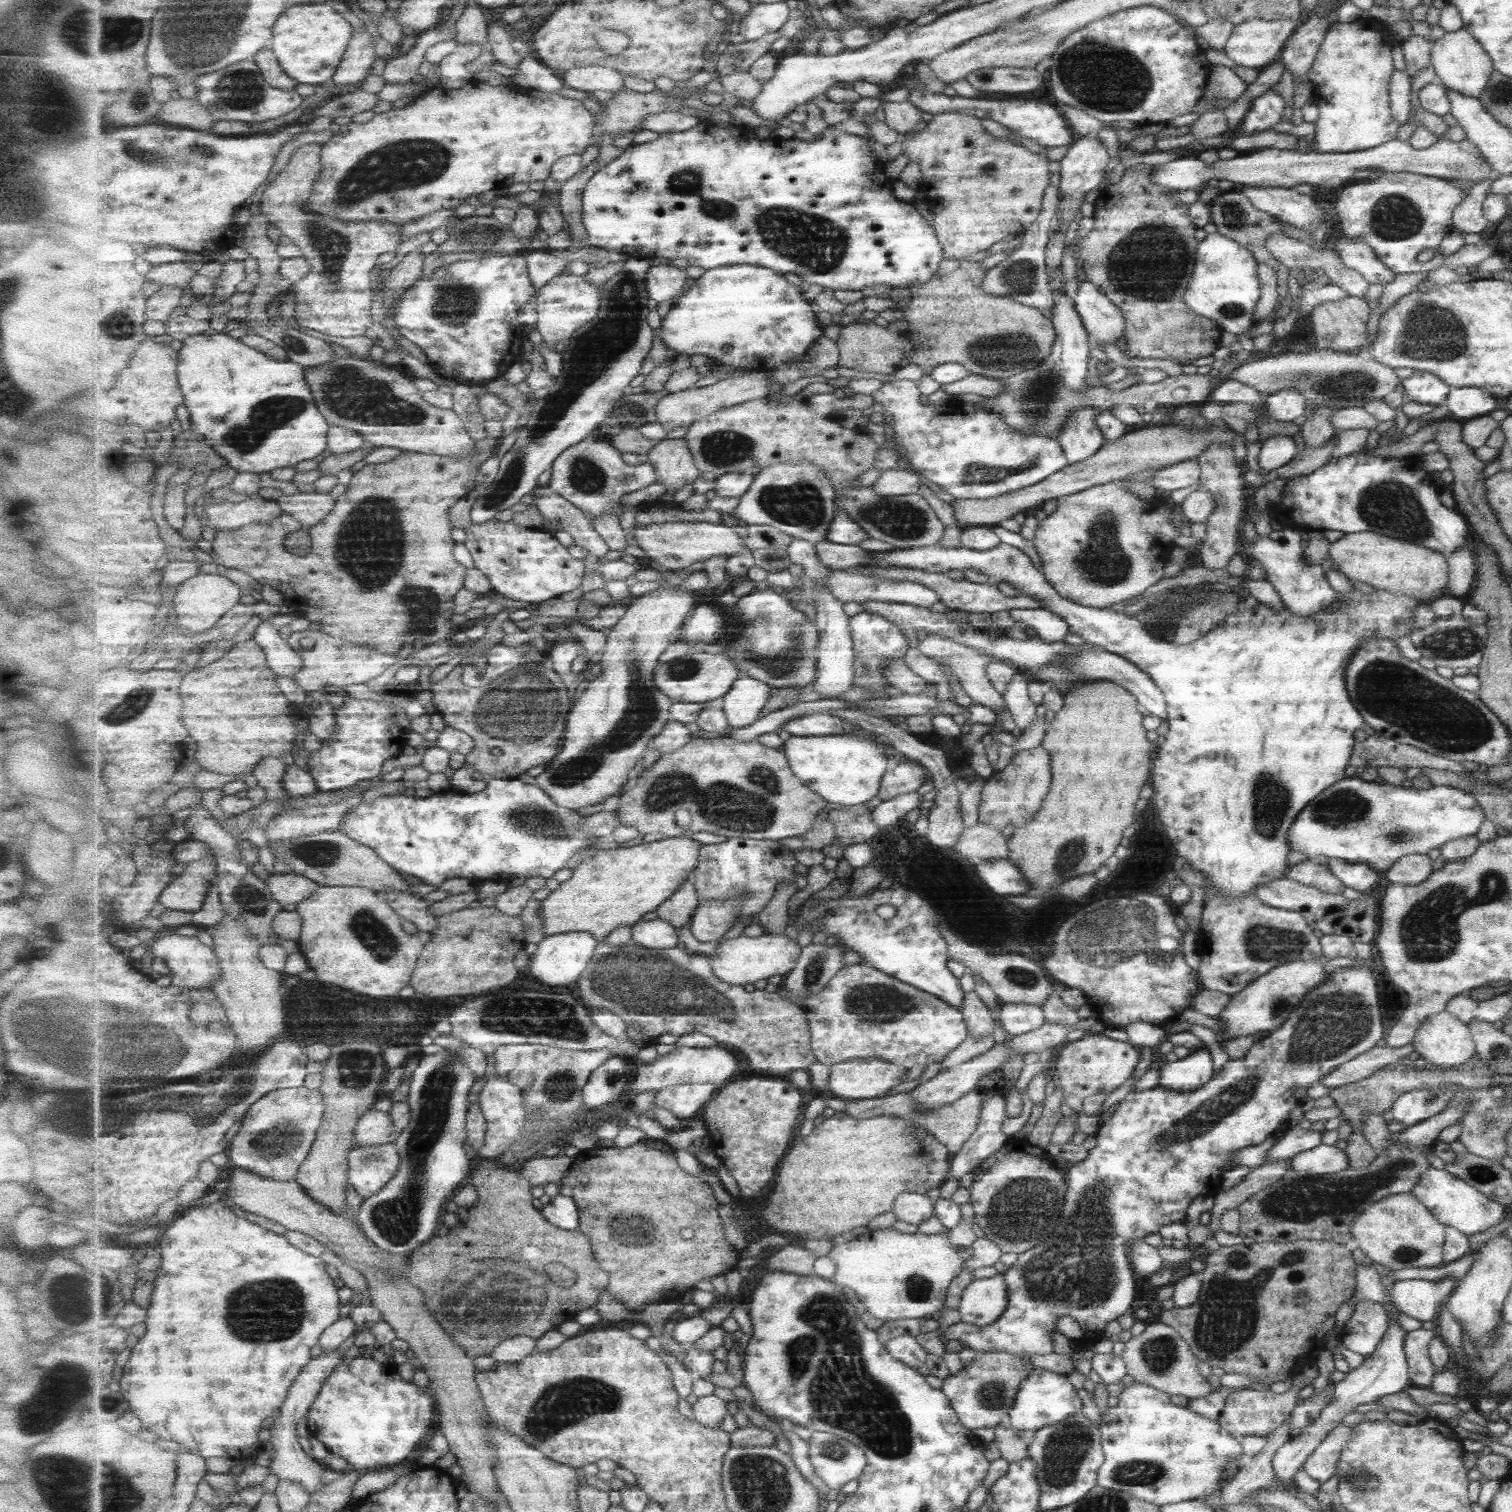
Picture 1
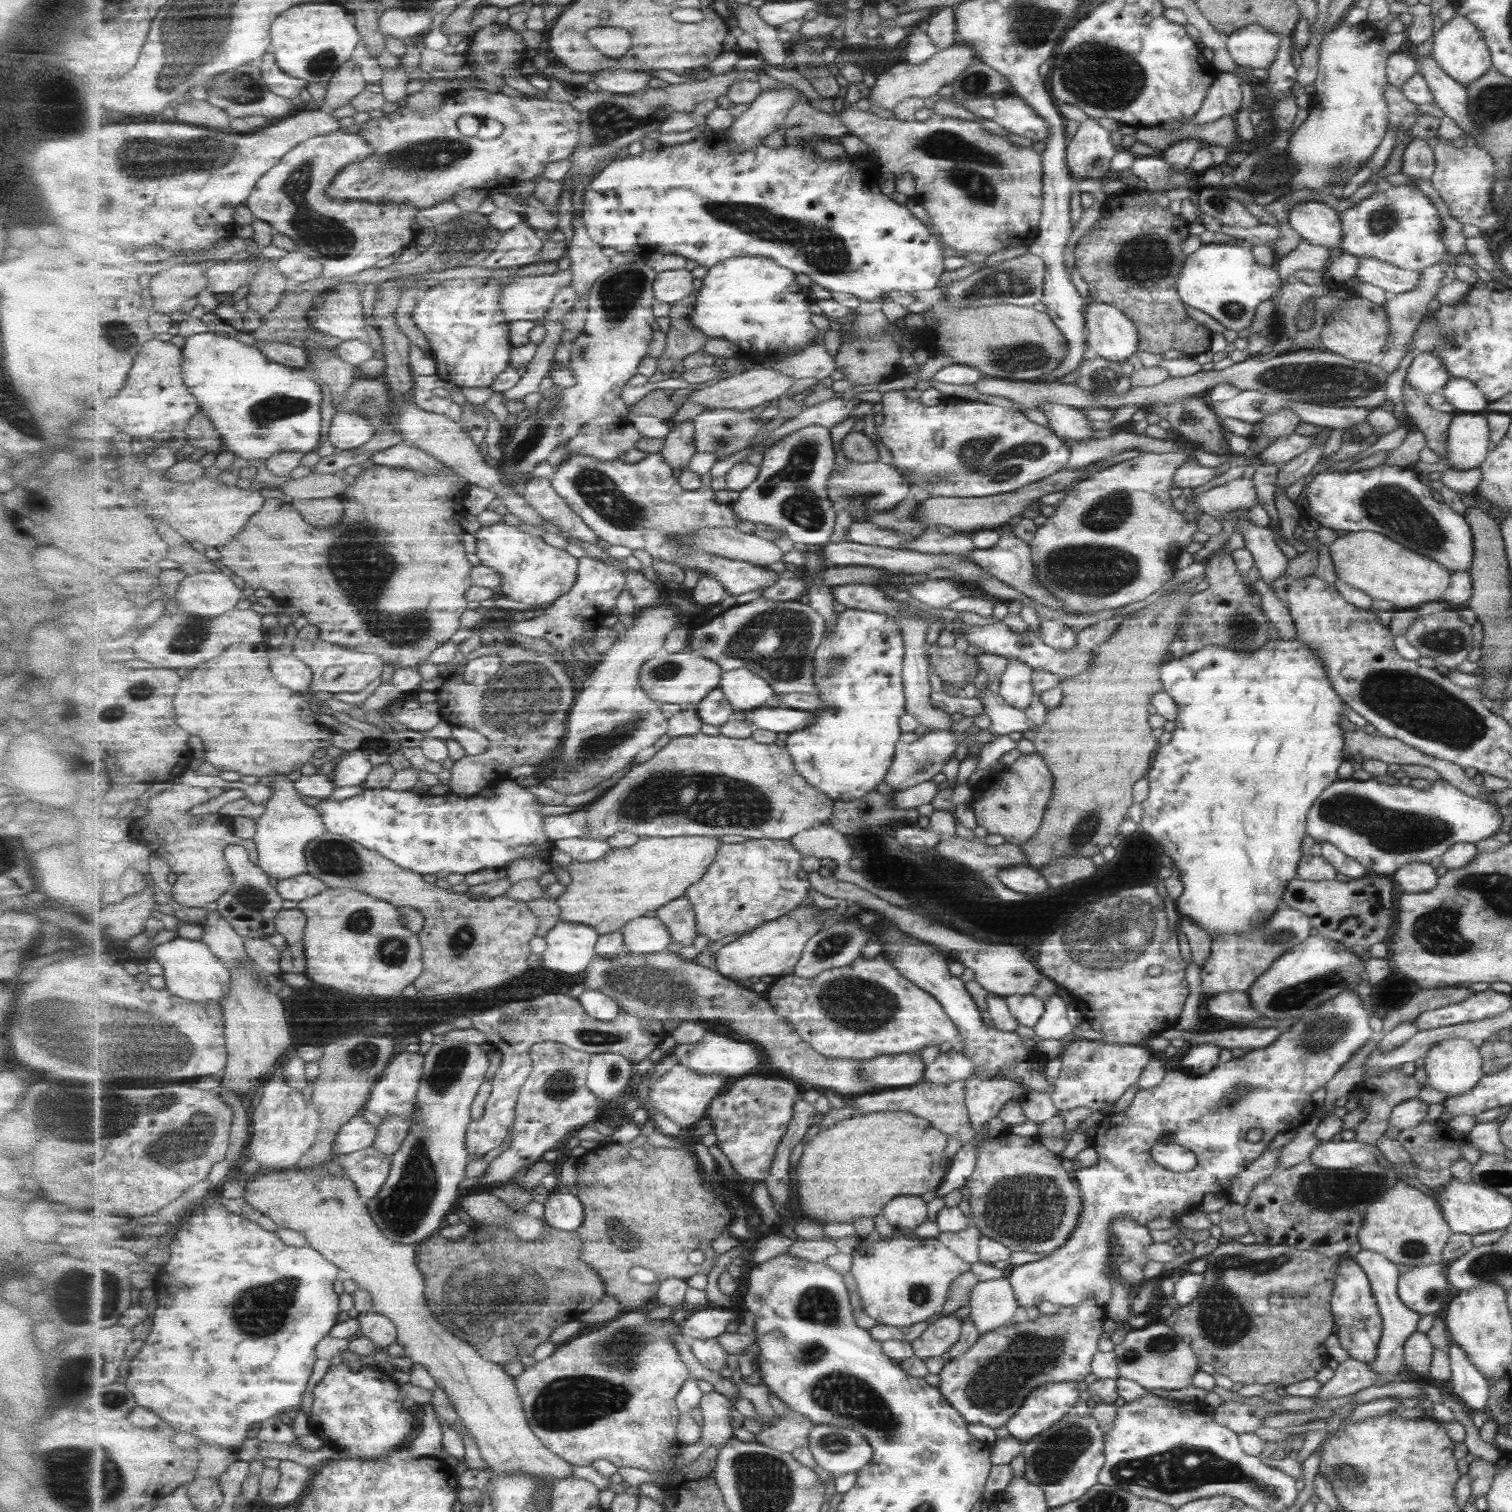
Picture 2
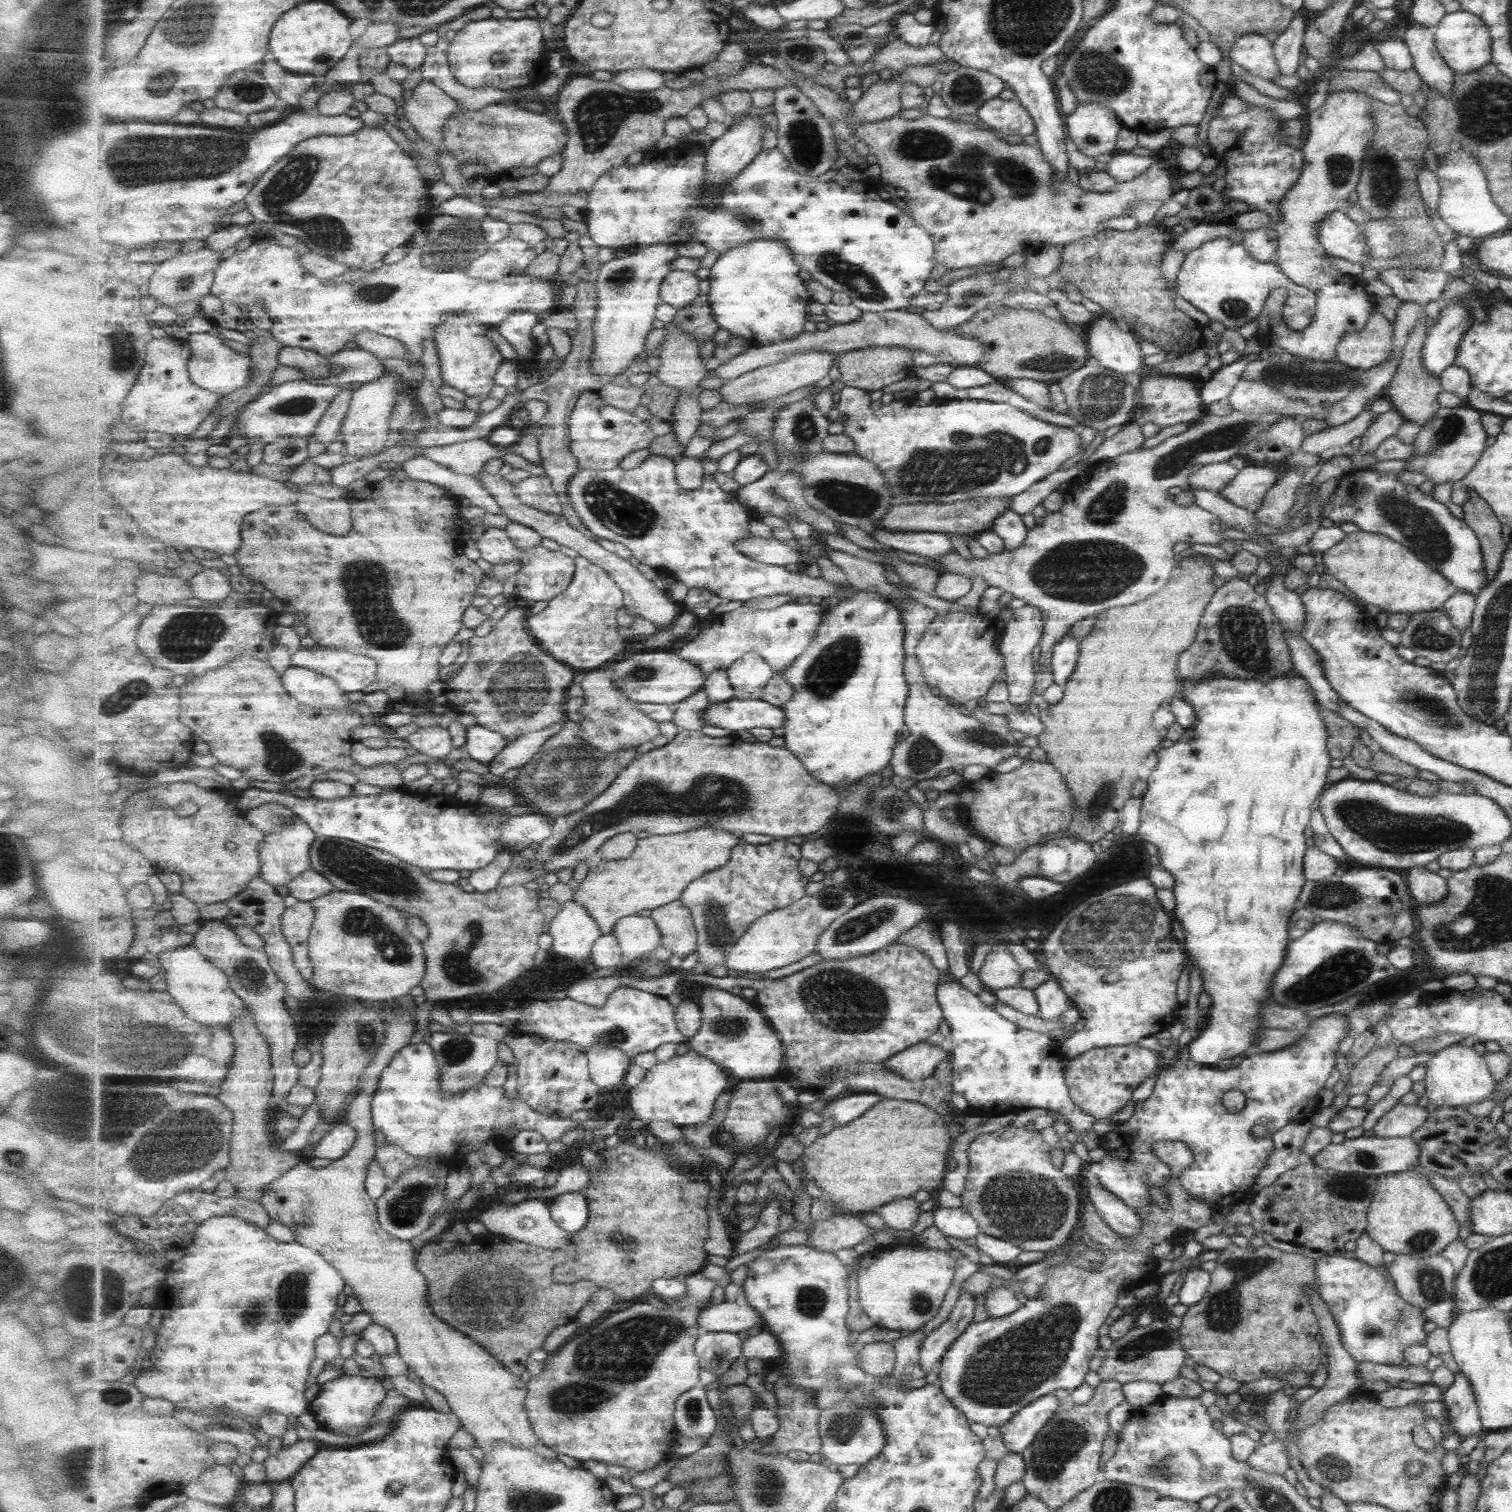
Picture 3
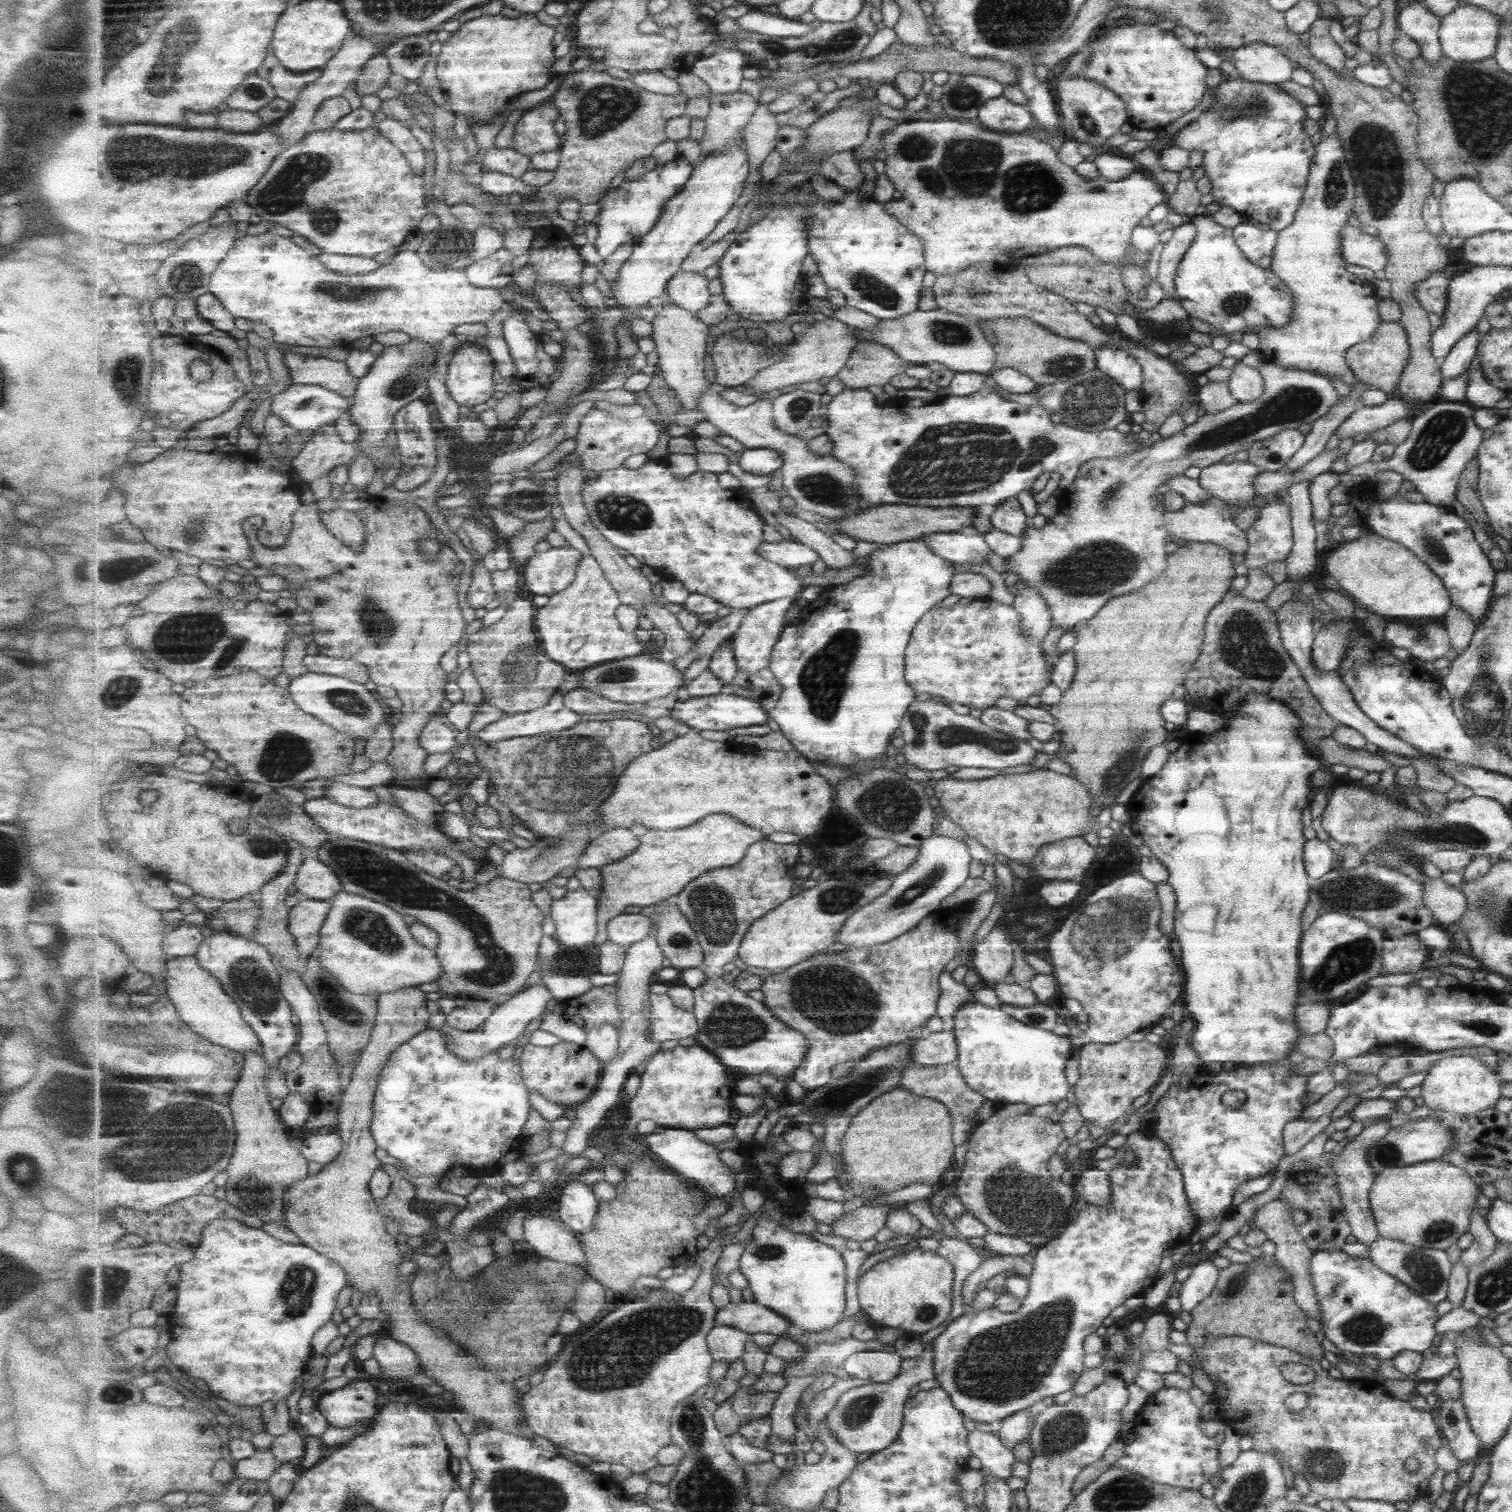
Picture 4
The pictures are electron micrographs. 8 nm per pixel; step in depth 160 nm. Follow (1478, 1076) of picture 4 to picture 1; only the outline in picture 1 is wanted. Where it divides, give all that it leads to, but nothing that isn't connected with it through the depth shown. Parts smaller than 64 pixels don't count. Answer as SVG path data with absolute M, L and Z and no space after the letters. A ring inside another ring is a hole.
M1444 1010L1423 1020L1409 1044L1414 1048L1418 1057L1423 1058L1425 1062L1432 1064L1439 1070L1456 1068L1460 1064L1465 1064L1474 1055L1474 1044L1468 1025L1463 1024Z

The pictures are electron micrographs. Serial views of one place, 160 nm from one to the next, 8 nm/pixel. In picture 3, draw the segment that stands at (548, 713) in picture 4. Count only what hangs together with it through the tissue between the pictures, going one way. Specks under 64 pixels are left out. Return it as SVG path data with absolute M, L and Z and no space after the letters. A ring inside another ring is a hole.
M479 725L467 728L464 751L473 760L488 766L506 747L507 740L499 732L487 730Z

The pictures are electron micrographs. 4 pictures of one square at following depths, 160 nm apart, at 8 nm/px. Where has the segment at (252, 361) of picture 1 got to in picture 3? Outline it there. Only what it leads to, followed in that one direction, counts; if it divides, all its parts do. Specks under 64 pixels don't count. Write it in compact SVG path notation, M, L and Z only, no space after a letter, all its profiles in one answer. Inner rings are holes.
M203 332L202 334L190 335L188 345L192 350L188 369L191 380L197 386L221 396L227 396L227 394L235 393L252 382L252 371L248 371L248 368L252 366L252 357L231 350L223 342L223 337ZM307 378L287 381L272 386L268 392L245 406L235 426L244 432L245 437L249 440L249 446L255 441L264 442L267 446L280 438L293 437L309 440L325 411L341 391L340 386L315 384L313 380Z

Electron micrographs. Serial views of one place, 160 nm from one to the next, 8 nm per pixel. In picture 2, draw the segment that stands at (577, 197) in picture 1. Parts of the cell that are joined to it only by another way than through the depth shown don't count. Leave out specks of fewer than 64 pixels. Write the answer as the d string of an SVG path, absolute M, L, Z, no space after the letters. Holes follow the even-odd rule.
M573 214L571 226L573 227L574 236L571 238L572 241L568 246L566 258L571 262L569 270L573 271L573 288L576 288L578 296L583 296L590 292L592 286L597 282L597 279L600 276L605 275L612 268L611 258L604 256L603 247L591 239L591 236L588 234L587 228L585 227L585 223L583 223L582 214L580 214L580 217Z

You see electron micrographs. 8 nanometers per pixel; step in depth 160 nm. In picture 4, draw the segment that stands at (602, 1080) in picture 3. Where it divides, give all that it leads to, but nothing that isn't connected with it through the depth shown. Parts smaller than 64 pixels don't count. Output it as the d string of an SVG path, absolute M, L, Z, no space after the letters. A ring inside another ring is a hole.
M600 1024L587 1032L585 1046L602 1062L604 1068L616 1057L620 1041L620 1027Z

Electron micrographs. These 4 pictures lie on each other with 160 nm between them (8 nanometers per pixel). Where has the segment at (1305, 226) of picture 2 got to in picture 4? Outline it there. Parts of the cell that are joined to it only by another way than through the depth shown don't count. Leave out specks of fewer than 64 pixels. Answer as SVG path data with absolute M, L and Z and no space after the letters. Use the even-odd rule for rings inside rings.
M1343 225L1339 233L1339 252L1341 260L1360 268L1367 268L1373 273L1383 270L1385 262L1385 246L1376 236L1368 236L1363 231Z

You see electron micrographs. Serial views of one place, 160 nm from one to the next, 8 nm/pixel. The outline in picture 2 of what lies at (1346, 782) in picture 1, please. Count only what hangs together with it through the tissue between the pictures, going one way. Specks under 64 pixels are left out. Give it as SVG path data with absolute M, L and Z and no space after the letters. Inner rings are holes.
M1373 778L1365 781L1341 779L1324 788L1305 814L1305 834L1317 843L1325 841L1345 856L1357 861L1368 872L1391 876L1398 868L1410 862L1427 862L1441 856L1449 846L1457 843L1475 844L1499 831L1502 816L1491 804L1479 798L1466 796L1444 780L1433 781L1432 785L1417 790L1399 783L1387 785Z

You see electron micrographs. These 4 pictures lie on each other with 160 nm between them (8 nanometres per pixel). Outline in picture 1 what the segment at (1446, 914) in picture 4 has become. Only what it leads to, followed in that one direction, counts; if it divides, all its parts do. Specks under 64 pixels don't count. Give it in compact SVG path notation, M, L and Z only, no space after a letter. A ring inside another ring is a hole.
M1425 854L1401 856L1387 870L1382 872L1382 884L1419 884L1433 871L1431 864L1432 860Z

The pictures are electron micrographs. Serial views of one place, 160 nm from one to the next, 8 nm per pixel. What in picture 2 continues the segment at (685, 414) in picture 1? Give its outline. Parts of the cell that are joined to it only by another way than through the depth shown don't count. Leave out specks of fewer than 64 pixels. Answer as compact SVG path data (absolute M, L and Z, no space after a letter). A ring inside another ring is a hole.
M771 365L757 366L741 373L735 373L709 387L696 390L686 401L699 403L701 406L706 406L708 410L749 410L755 406L766 404L770 400L775 400L775 398L786 396L787 392L791 390L793 382L795 382L794 378L781 374L778 370L771 368Z

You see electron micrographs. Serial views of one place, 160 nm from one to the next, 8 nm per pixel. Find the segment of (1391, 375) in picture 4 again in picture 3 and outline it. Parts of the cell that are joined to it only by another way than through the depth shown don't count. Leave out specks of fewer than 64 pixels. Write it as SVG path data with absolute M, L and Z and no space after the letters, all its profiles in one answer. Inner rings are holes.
M1374 310L1361 331L1341 337L1335 360L1354 370L1367 371L1392 358L1391 323Z

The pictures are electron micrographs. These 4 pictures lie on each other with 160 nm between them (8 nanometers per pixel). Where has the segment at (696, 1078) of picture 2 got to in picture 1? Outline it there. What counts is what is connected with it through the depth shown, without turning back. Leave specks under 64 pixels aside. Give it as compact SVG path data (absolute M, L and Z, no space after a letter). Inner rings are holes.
M715 1083L678 1084L655 1094L654 1104L671 1111L683 1123L692 1121L719 1090Z

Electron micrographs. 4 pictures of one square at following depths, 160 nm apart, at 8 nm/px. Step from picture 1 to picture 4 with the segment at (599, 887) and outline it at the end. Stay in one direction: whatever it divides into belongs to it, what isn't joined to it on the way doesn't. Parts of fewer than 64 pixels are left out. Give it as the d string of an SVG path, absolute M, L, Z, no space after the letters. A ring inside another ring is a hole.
M717 814L717 816L707 816L707 818L694 824L692 827L680 828L675 830L648 829L646 833L639 836L640 845L637 850L618 860L616 863L607 864L602 870L602 891L596 894L600 900L598 908L599 934L596 936L595 943L598 946L609 941L607 928L609 921L616 916L623 914L627 906L650 907L659 902L672 900L680 894L692 880L704 875L706 872L716 868L725 868L739 864L748 854L749 847L761 840L765 840L766 834L756 828L749 828L743 822L739 822L733 816Z

